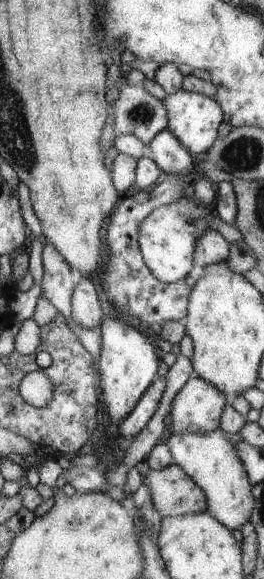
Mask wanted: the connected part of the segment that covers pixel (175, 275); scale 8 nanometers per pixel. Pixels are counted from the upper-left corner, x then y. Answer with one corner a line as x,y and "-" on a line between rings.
192,197
185,198
177,203
160,205
152,211
141,225
140,250
145,262
153,270
157,279
163,283
175,283
184,280
193,265
195,242
203,231
209,229
208,221
214,212
193,204

